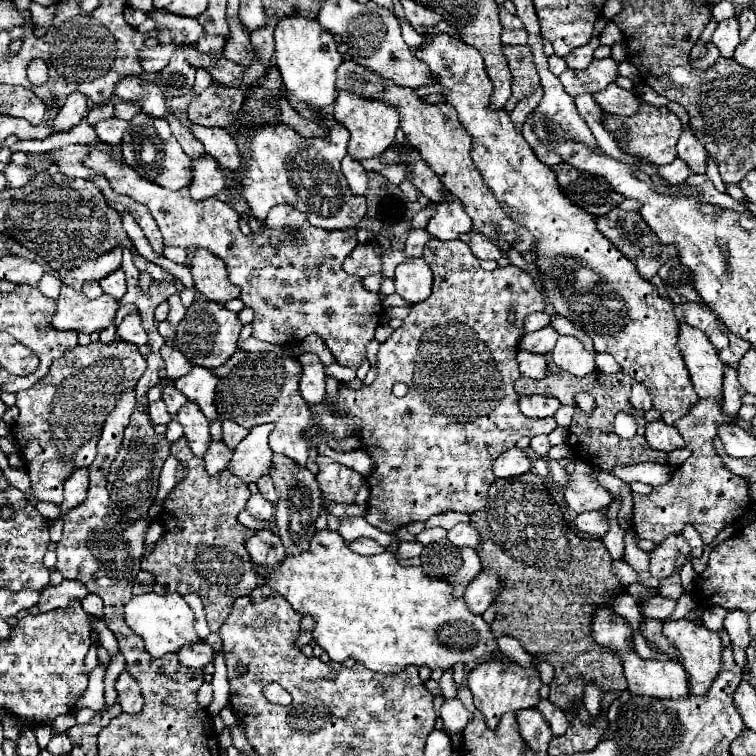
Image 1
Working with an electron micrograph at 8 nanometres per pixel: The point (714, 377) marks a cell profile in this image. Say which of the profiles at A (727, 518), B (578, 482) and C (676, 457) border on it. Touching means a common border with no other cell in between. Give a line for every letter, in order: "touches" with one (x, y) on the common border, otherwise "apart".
A: touches (712, 397)
B: apart
C: apart

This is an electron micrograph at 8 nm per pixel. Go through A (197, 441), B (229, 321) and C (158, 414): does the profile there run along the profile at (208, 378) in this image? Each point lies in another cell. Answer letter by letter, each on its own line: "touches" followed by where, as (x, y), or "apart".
A: touches (199, 409)
B: touches (202, 366)
C: apart

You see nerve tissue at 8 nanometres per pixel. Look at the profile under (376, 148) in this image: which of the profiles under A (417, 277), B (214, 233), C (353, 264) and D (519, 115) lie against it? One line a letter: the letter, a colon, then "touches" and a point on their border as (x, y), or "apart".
A: apart
B: apart
C: apart
D: apart

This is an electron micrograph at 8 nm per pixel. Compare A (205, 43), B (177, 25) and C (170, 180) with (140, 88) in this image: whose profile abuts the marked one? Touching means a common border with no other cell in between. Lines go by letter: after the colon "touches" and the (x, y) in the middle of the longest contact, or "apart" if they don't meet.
A: apart
B: apart
C: touches (152, 116)

